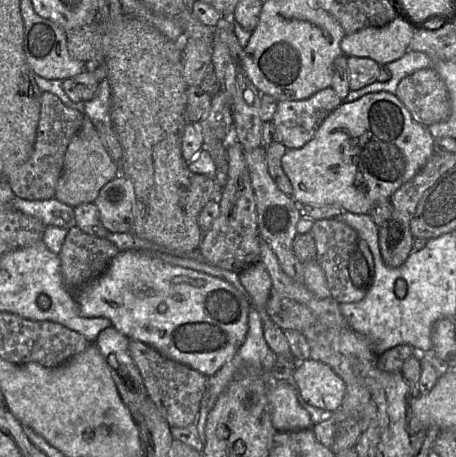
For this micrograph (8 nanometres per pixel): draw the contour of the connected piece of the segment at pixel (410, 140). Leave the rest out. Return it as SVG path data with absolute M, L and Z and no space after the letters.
M376 92L367 94L360 99L345 103L342 102L332 113L330 113L322 122L314 137L303 147L298 149L287 149L282 157L282 169L292 185L291 197L298 205L313 206L338 206L345 212L355 214L369 214L372 208L378 203L390 200L391 195L404 183L411 180L419 170L426 164L429 158L434 154L434 138L427 127L417 123L411 116L408 109L398 99L395 94L389 92Z

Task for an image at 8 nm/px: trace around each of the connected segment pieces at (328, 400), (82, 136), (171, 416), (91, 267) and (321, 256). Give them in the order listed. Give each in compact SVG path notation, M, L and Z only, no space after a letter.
M312 359L298 362L291 380L309 405L325 413L340 409L345 383L327 364Z
M85 116L81 128L71 139L65 156L62 173L58 179L55 198L72 207L92 203L101 188L120 174L120 168L103 146L92 121Z
M130 339L129 353L140 372L148 397L155 403L169 426L187 427L194 424L208 377L184 364L166 358L153 347L138 340Z
M71 227L60 253L60 270L65 287L73 294L100 276L120 250L106 238Z
M341 219L314 221L309 231L316 245L316 260L322 267L331 297L339 304L361 301L373 285L375 268L369 246L357 231Z

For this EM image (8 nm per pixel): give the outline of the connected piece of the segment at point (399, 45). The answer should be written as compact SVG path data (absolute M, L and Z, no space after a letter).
M395 19L383 27L369 27L346 34L340 47L347 57L369 58L380 65L402 58L409 51L412 29Z

